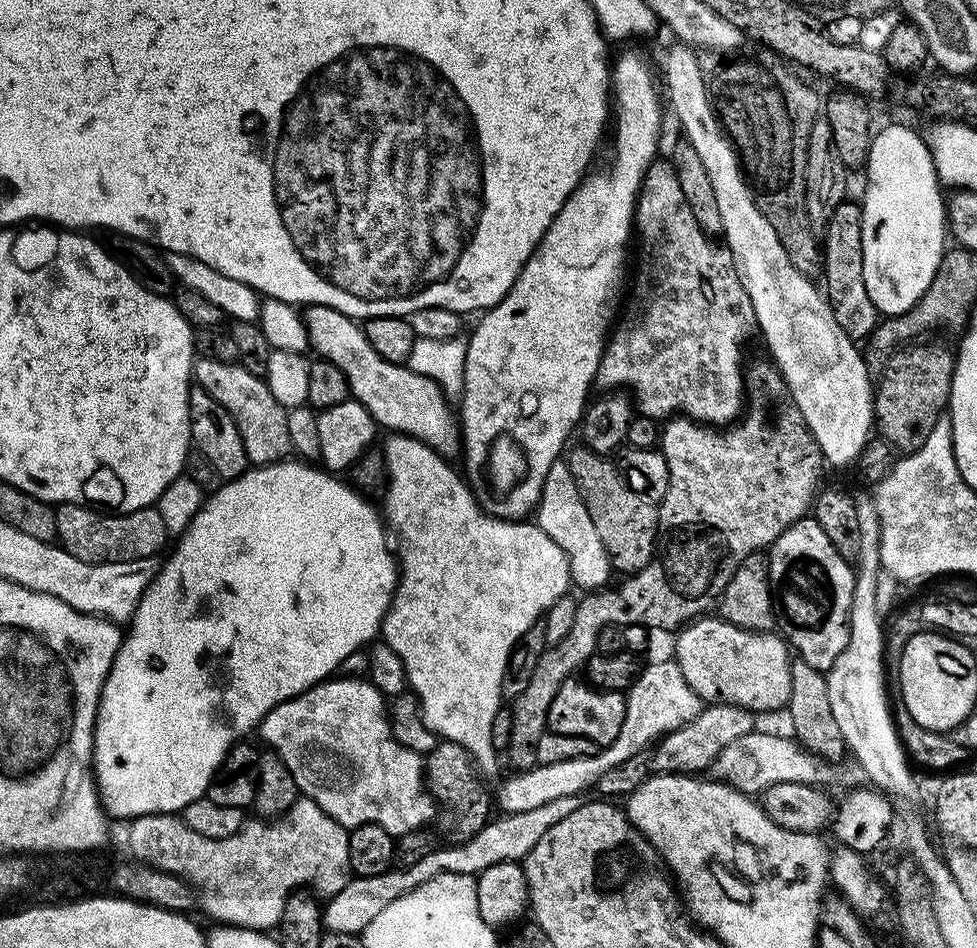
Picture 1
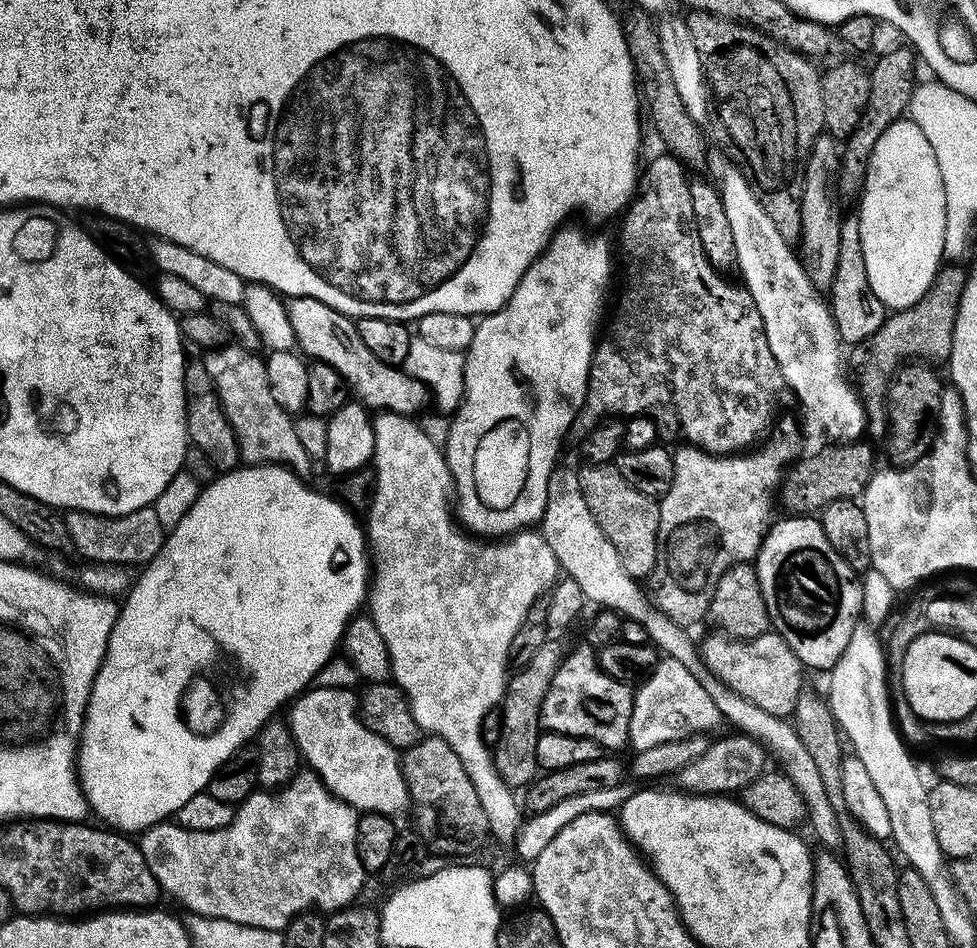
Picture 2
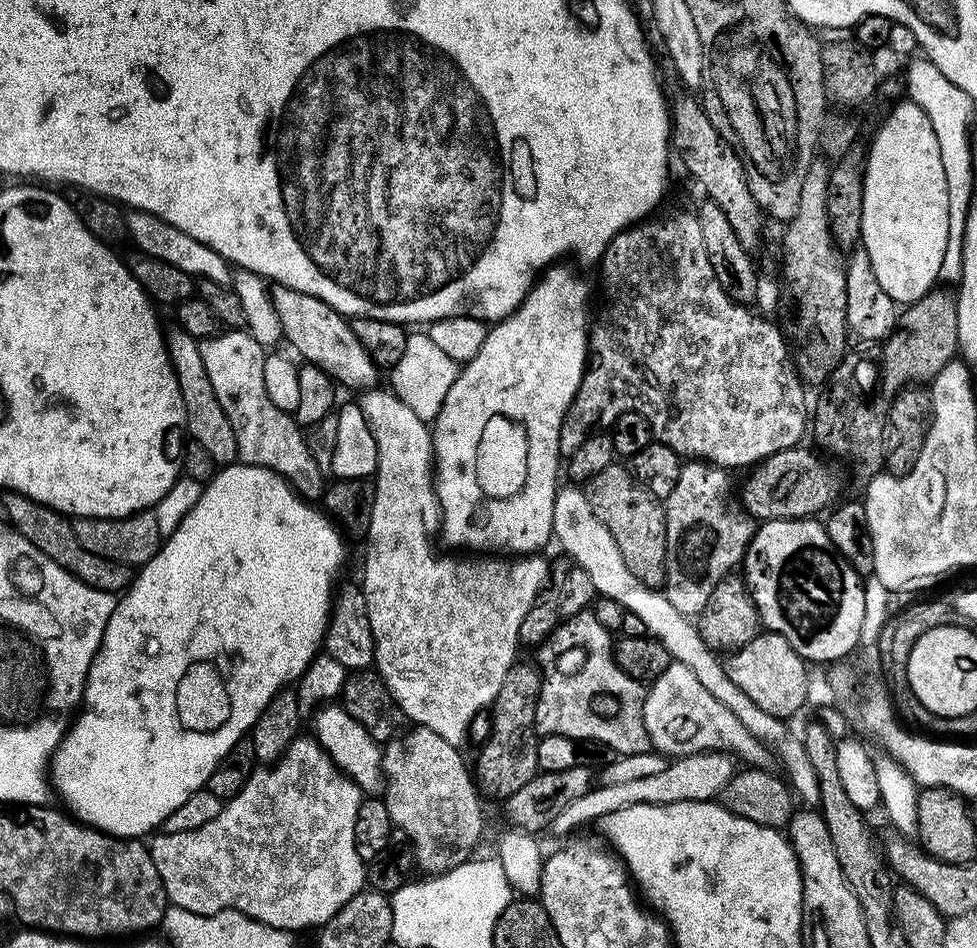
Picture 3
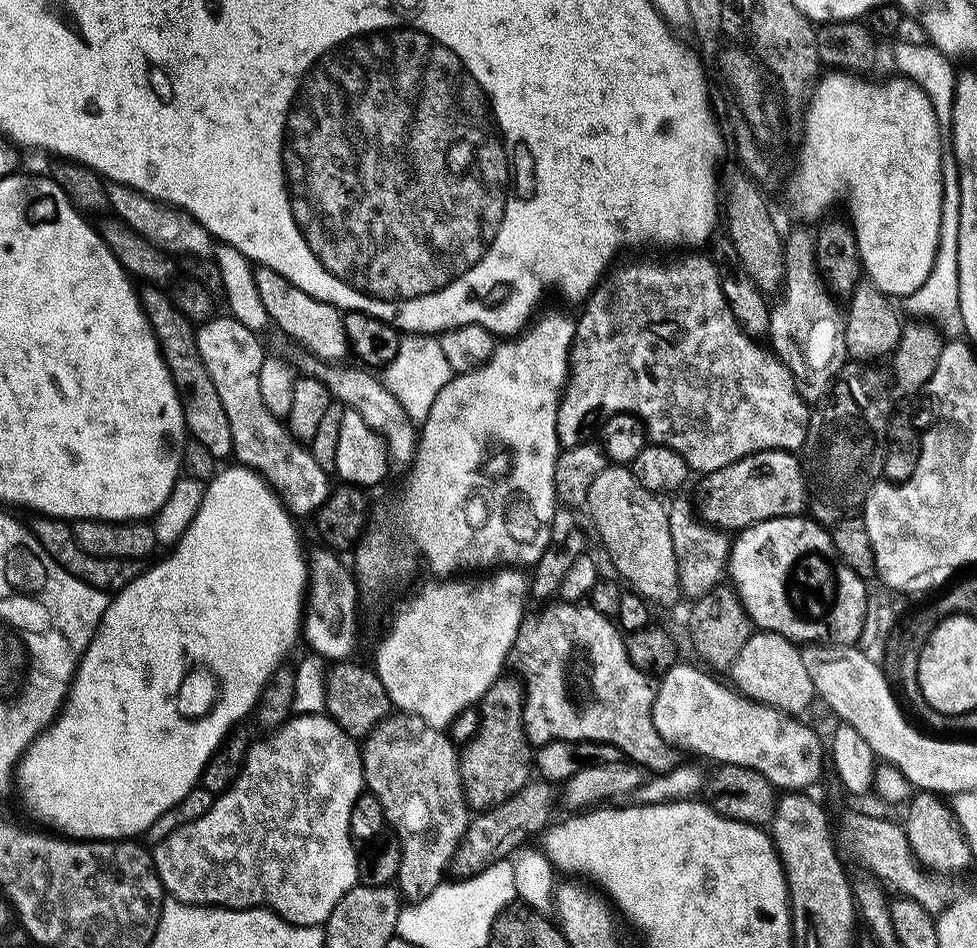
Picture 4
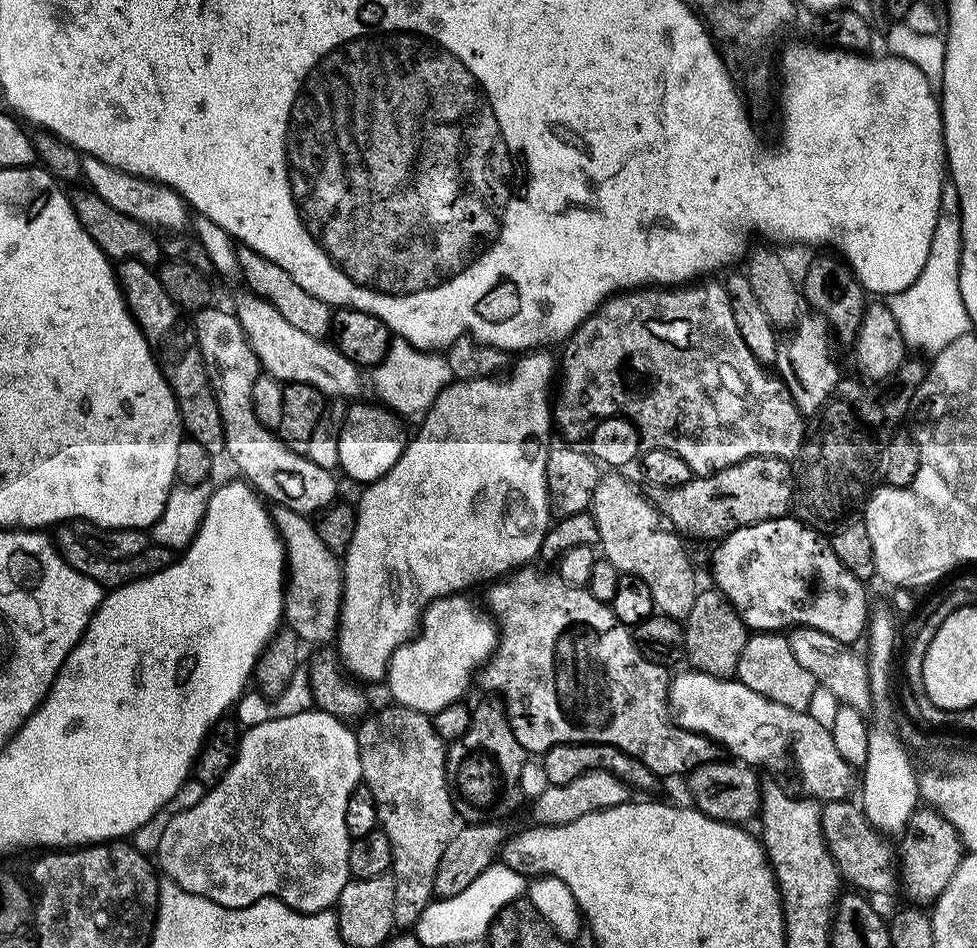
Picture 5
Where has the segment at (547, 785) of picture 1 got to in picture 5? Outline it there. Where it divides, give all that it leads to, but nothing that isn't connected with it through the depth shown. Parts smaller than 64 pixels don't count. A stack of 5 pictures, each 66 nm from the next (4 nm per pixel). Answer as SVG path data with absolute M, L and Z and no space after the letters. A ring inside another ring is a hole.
M695 670L687 671L681 676L673 675L668 685L668 707L677 728L708 737L723 751L725 748L729 757L748 766L772 764L779 756L792 751L800 780L804 783L803 791L809 797L827 802L842 800L849 795L854 769L842 754L838 754L838 750L834 750L831 728L814 722L808 712L790 710L790 706L754 694L754 690L741 680L723 680Z

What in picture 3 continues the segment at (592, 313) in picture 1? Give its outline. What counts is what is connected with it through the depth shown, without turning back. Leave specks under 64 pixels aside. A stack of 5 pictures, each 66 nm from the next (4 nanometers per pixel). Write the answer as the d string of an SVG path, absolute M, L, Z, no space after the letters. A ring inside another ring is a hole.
M560 262L555 266L549 266L540 273L538 279L529 288L526 298L518 305L505 320L497 320L484 333L484 341L478 354L474 354L474 358L470 358L470 362L461 367L460 373L456 375L454 386L450 386L450 394L446 394L446 402L442 402L442 410L436 415L434 423L431 425L432 429L432 454L435 460L434 464L434 483L436 485L436 497L440 500L440 526L439 531L444 532L444 540L448 544L453 544L453 549L456 550L471 550L476 554L536 554L541 551L547 540L553 539L552 523L554 522L554 498L556 497L556 489L558 481L556 481L556 471L561 471L562 468L562 450L558 446L558 438L562 430L562 418L566 418L566 410L570 410L570 402L574 402L574 394L578 394L578 386L584 377L584 366L588 363L588 334L590 331L590 304L588 308L588 284L575 272L572 268L567 268L567 263Z

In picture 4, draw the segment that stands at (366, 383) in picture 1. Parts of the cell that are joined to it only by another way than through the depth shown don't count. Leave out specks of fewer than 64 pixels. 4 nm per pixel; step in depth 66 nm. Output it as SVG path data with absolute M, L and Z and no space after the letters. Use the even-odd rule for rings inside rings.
M260 266L255 269L253 276L269 321L273 325L277 324L286 335L301 344L307 355L325 362L344 362L349 359L350 349L341 309L306 294L306 290L298 290L298 286L294 286L294 282L282 278L282 274L278 274L278 270Z

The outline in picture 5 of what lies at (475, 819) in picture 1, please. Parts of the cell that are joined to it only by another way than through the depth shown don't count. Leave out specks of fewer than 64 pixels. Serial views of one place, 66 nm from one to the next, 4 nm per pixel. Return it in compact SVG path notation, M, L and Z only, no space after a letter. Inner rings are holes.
M398 703L384 708L377 716L368 714L356 729L358 754L361 755L362 784L369 788L377 806L379 827L389 836L392 847L390 873L394 880L394 924L397 929L411 929L422 918L436 896L434 878L442 862L442 854L458 827L458 813L451 788L448 787L448 753L446 743L436 733L433 717Z

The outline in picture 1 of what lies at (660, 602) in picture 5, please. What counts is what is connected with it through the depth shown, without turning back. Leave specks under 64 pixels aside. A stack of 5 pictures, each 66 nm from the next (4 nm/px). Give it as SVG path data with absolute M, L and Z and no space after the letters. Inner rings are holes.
M583 446L570 452L566 462L570 466L570 474L574 474L574 486L578 486L582 502L586 502L586 511L598 530L598 538L602 538L602 546L606 546L613 569L620 574L642 570L654 559L658 547L657 505L634 494L634 490L622 482L615 463L607 455Z

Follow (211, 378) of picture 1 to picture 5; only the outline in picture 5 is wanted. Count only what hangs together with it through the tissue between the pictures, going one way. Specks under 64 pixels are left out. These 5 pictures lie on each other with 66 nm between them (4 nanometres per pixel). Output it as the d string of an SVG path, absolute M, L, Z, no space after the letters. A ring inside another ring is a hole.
M209 306L195 313L194 327L198 346L202 350L204 363L210 369L212 388L216 391L218 410L222 410L222 426L226 430L224 452L236 463L241 477L256 489L265 501L315 514L328 507L337 499L336 480L329 469L310 462L302 452L290 450L280 441L279 435L269 425L264 424L256 413L254 402L254 382L262 375L260 360L238 318L224 308Z

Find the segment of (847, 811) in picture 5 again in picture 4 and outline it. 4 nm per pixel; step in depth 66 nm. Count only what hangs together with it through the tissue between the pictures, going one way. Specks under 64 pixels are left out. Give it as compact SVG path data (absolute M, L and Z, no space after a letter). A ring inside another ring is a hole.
M848 812L844 816L844 824L835 825L834 839L837 849L849 861L852 859L854 863L861 864L864 867L861 869L867 875L875 876L889 893L918 902L918 906L925 908L931 916L937 917L945 912L958 895L951 875L933 874L916 860L903 827L897 821L895 824L884 816L871 816L868 812Z

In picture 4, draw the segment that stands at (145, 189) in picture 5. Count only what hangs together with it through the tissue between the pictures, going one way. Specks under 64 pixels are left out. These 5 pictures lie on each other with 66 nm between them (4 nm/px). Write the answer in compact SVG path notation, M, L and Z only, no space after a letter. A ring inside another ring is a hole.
M112 184L108 188L108 202L111 211L123 224L130 226L130 230L142 234L142 238L146 238L146 242L150 242L155 248L161 248L162 251L176 258L187 256L208 258L213 255L212 236L187 212L161 204L159 200L151 200L150 197L143 196L138 190L127 188L121 184Z

